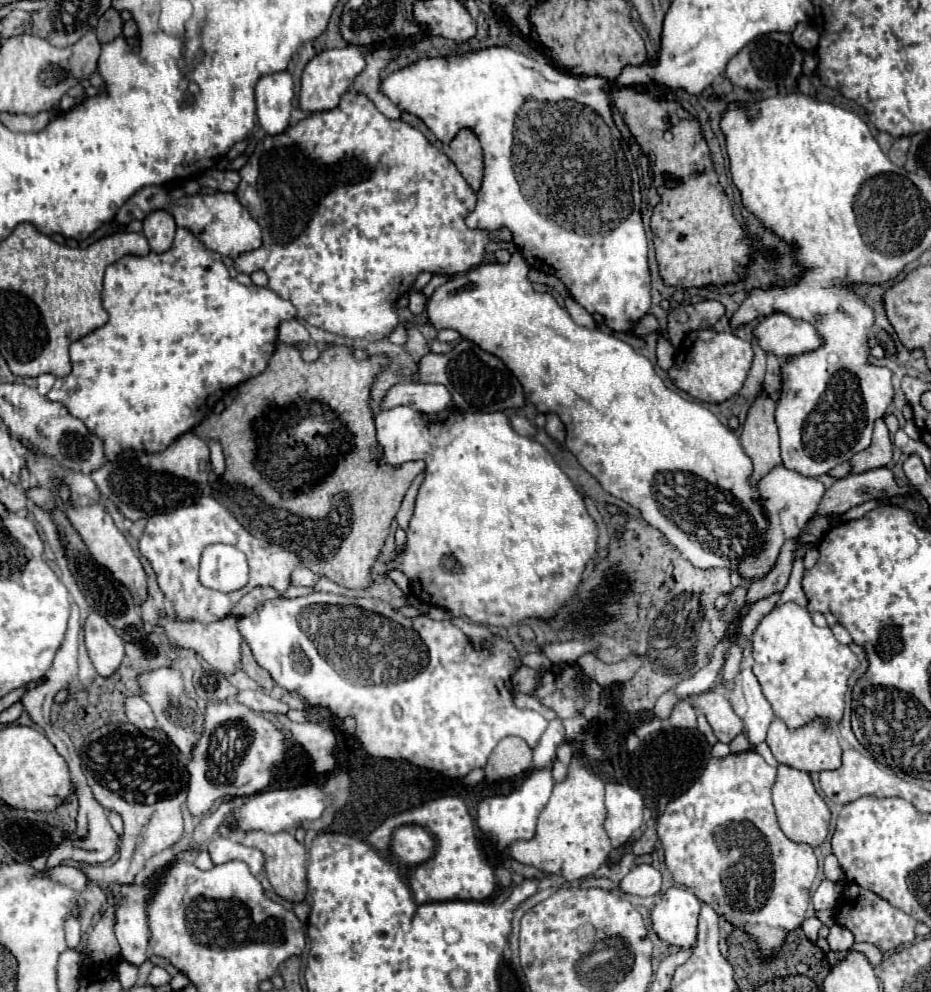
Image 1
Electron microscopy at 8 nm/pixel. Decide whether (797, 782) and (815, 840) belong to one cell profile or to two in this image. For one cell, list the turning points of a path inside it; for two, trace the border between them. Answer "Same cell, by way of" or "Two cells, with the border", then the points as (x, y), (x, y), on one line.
Same cell, by way of (807, 811)

